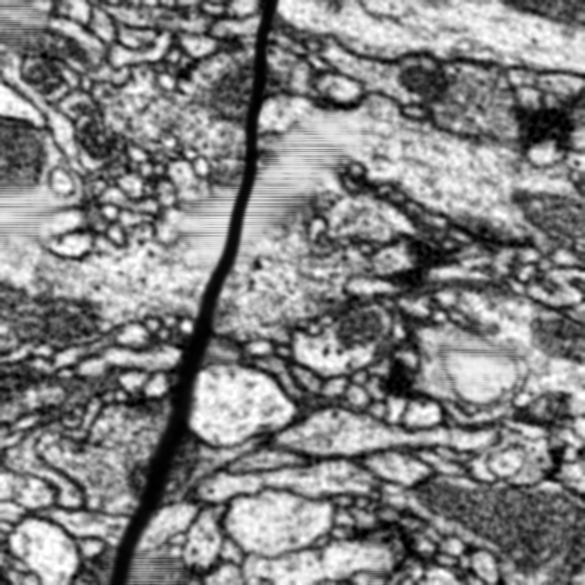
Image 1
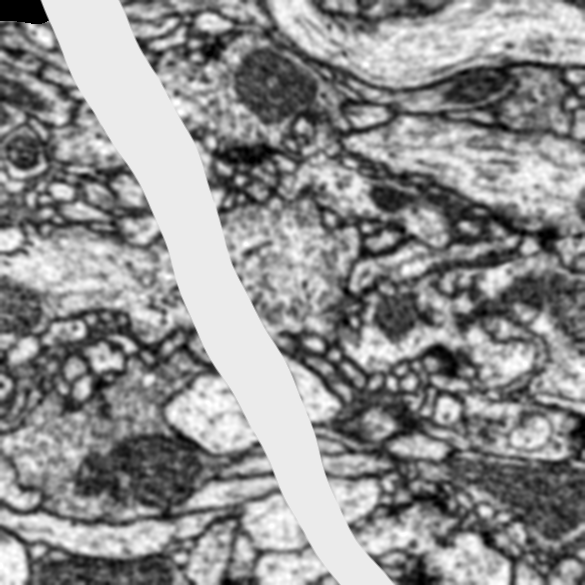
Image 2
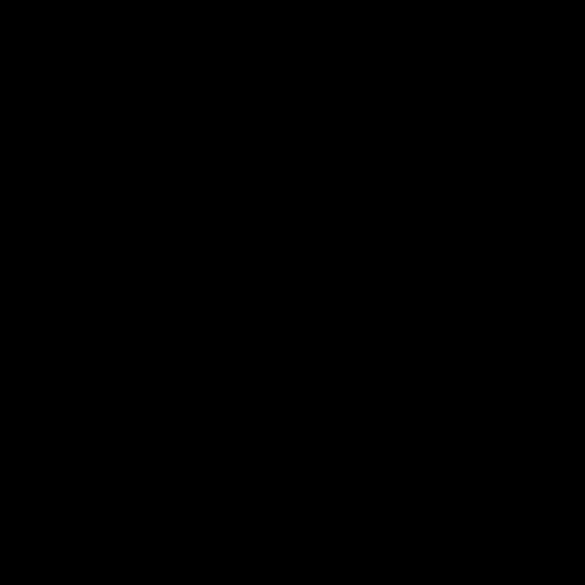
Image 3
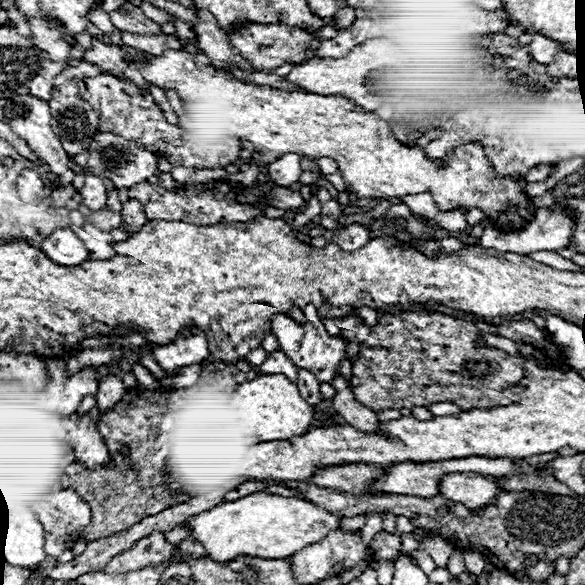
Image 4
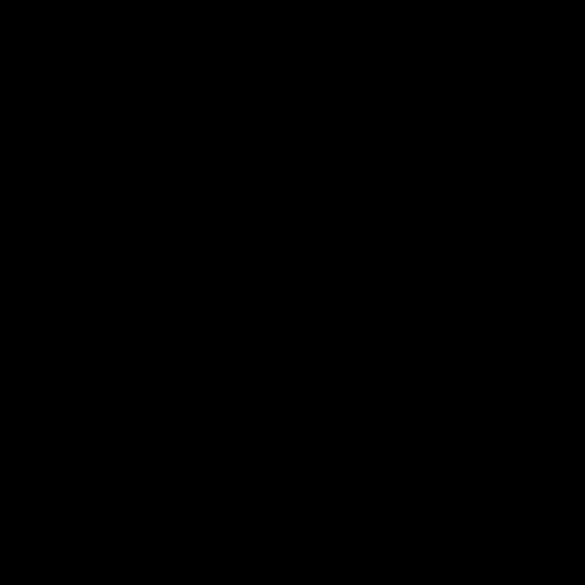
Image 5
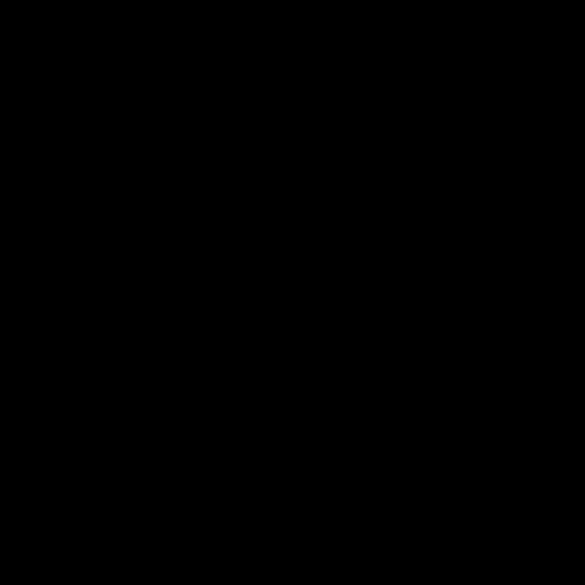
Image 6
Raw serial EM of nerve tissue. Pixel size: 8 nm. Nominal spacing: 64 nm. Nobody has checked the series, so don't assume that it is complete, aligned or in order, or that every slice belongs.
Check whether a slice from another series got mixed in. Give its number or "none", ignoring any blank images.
none

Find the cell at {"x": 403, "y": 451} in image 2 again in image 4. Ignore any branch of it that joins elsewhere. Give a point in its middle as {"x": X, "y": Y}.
{"x": 471, "y": 490}

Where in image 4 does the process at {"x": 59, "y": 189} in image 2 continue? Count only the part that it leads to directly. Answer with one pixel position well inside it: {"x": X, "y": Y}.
{"x": 94, "y": 195}

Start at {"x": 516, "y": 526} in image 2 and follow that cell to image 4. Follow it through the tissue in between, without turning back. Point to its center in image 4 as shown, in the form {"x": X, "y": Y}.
{"x": 476, "y": 565}

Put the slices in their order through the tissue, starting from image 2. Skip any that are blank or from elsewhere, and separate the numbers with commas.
2, 1, 4

